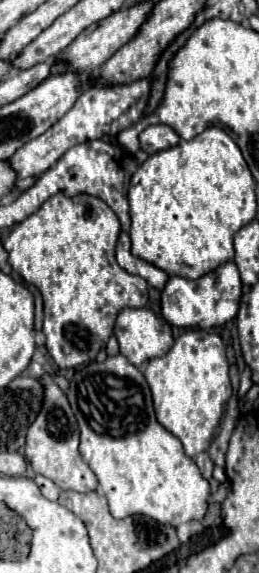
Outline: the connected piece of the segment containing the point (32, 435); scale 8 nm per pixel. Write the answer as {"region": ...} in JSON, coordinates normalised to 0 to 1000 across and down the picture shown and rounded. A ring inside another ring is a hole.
{"region":[[[170,654],[162,668],[178,675],[178,696],[162,703],[162,717],[154,717],[147,731],[116,742],[116,752],[100,759],[100,777],[93,777],[100,801],[116,805],[131,825],[185,832],[232,853],[270,853],[270,857],[301,857],[301,860],[371,857],[378,836],[371,836],[363,822],[324,808],[324,801],[301,787],[309,752],[301,752],[293,728],[270,714],[270,703],[263,703],[255,689],[232,682],[232,675],[201,668],[193,654]]]}

